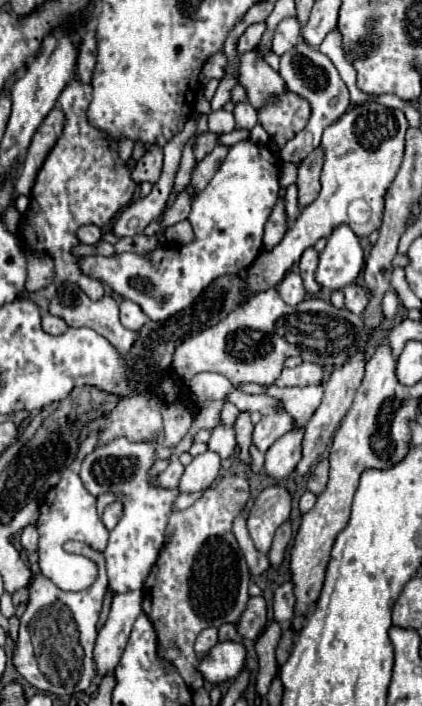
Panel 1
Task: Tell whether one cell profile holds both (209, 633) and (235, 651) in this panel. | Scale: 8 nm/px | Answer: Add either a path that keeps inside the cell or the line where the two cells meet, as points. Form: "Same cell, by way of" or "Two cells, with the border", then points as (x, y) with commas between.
Two cells, with the border (199, 660), (205, 658), (210, 653), (210, 650), (212, 650), (212, 648), (216, 646), (216, 644), (219, 641)

